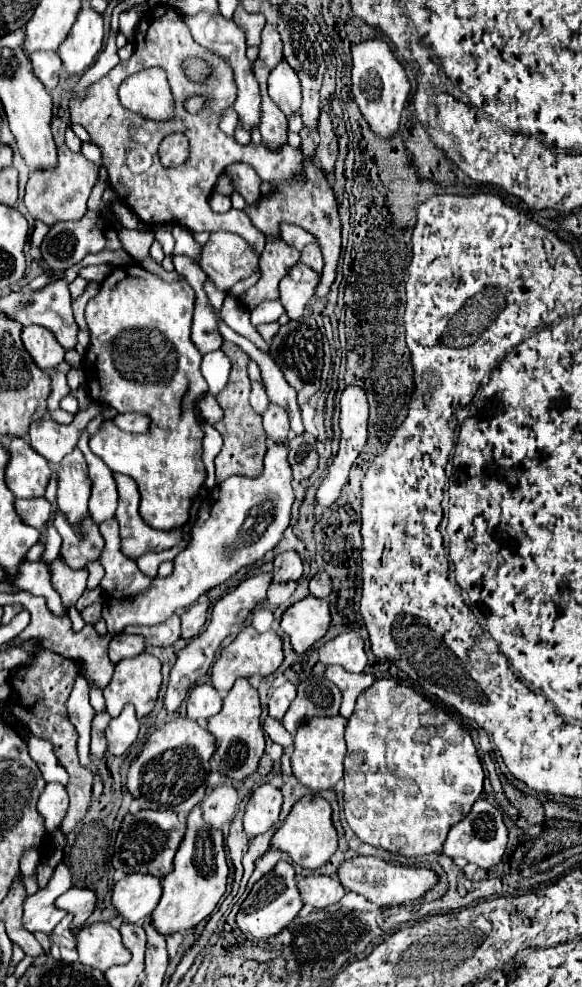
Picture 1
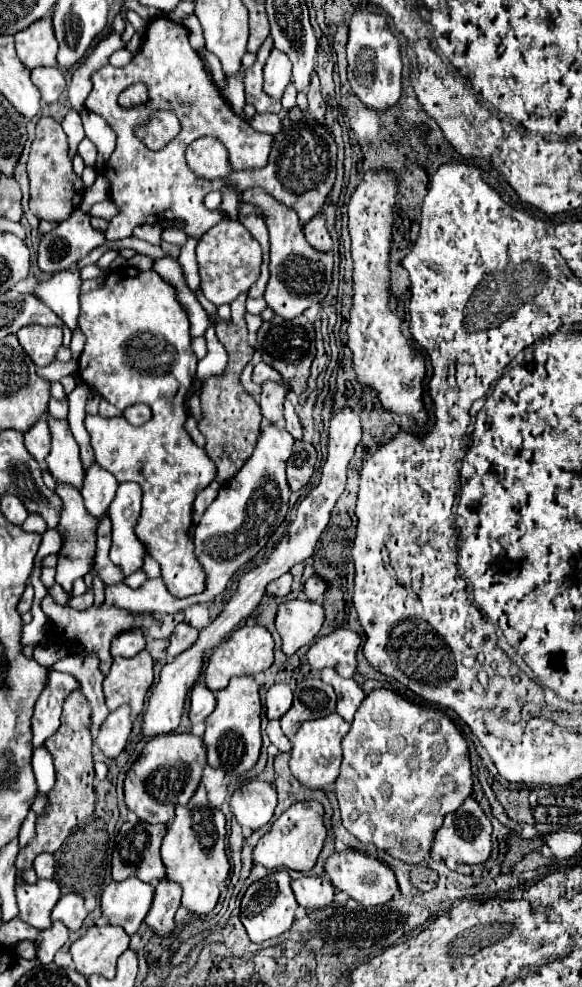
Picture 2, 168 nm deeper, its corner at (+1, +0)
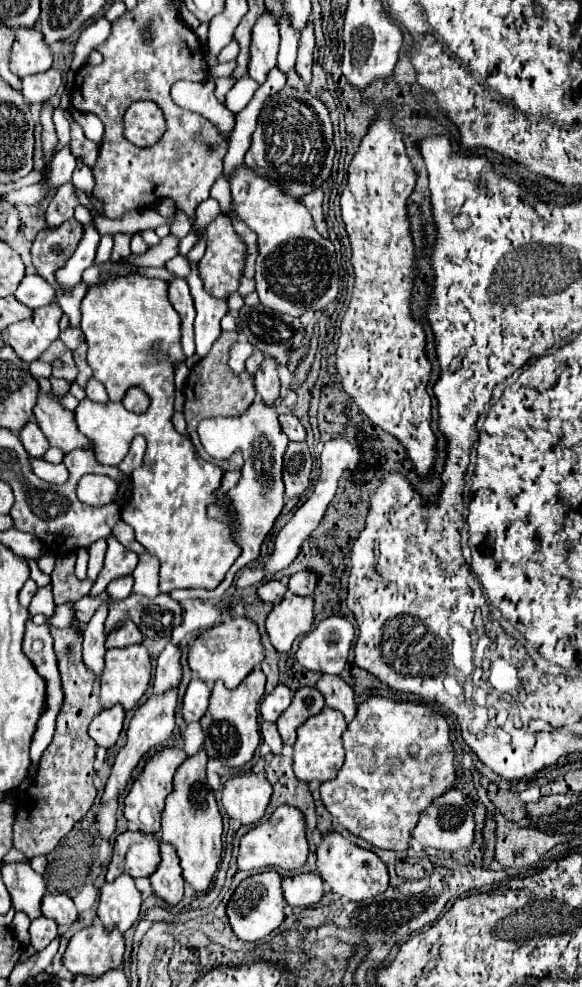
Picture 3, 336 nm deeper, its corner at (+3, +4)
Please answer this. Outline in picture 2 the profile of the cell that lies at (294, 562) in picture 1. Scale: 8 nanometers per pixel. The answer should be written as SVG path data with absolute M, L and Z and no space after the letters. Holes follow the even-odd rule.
M286 573L286 575L278 577L278 579L274 579L274 581L268 585L266 593L268 593L268 595L274 595L274 597L286 597L286 595L290 593L290 585L292 585L292 575Z

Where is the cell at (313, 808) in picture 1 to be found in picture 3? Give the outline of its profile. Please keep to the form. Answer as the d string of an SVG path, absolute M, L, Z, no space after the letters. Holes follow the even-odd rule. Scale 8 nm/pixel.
M280 805L266 823L250 829L242 841L238 851L238 869L264 869L264 867L280 867L280 869L300 869L308 859L308 839L306 839L306 819L302 811L294 805Z

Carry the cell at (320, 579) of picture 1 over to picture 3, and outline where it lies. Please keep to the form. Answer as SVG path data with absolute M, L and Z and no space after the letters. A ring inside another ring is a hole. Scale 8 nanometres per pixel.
M302 571L290 577L288 589L292 589L296 595L312 595L316 589L316 575L312 571Z

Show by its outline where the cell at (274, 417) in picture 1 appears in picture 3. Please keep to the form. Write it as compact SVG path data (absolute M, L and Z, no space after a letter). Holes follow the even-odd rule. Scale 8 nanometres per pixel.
M264 359L262 367L254 375L256 395L262 403L274 405L280 395L280 381L278 381L278 363L274 359Z

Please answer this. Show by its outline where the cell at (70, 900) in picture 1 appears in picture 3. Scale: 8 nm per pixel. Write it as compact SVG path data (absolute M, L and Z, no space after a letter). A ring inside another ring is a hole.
M54 893L54 895L46 895L42 899L42 913L44 917L56 919L58 925L72 925L78 919L78 909L74 905L74 901L64 895L64 893Z

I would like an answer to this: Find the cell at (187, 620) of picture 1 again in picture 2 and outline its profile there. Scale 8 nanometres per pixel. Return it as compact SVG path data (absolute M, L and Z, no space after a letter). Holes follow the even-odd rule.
M180 623L180 625L174 629L174 633L172 633L172 637L170 637L170 645L168 645L168 649L166 649L168 661L172 661L174 657L178 657L182 651L190 649L190 645L194 645L196 639L198 639L198 629L190 627L188 623Z

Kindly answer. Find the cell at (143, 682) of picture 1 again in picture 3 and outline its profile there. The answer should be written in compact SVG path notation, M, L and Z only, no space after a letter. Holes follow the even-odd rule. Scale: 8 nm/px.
M144 645L126 649L108 649L106 667L100 677L100 703L112 707L120 703L126 711L132 709L146 693L152 677L150 655Z

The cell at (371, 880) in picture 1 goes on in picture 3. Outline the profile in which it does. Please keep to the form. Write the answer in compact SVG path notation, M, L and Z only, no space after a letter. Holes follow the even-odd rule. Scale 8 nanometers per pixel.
M326 833L324 841L318 845L318 871L332 889L332 893L338 893L342 897L348 897L350 901L364 901L370 897L376 897L388 889L388 869L380 861L380 857L374 851L362 849L348 839L344 839L340 833Z

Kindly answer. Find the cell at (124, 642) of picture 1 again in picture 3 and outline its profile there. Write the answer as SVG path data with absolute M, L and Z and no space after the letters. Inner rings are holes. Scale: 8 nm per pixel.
M128 621L128 623L120 623L106 639L106 647L112 649L112 647L128 647L128 645L138 645L142 643L142 633L138 631L138 627Z

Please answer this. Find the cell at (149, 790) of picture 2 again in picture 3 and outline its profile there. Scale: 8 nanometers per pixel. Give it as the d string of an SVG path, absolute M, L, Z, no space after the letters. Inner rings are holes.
M164 747L162 751L156 751L154 755L150 755L146 759L140 775L136 777L136 781L132 783L132 787L124 799L124 817L128 821L132 821L136 825L136 829L140 829L144 833L158 833L160 817L164 811L164 799L172 791L172 779L174 779L176 769L186 759L188 759L188 755L180 747Z

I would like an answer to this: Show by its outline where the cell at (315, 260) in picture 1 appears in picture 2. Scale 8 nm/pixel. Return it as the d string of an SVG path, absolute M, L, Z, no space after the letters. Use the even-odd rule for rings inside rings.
M320 213L310 223L304 225L304 235L306 235L308 243L314 249L318 249L318 251L332 251L332 239L328 235L326 221L324 221L324 217Z

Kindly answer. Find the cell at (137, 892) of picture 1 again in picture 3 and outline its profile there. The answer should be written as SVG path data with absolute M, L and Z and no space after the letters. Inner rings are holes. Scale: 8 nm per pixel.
M124 873L116 881L102 885L98 917L104 927L118 927L124 933L138 921L140 905L142 893L136 889L134 879Z

